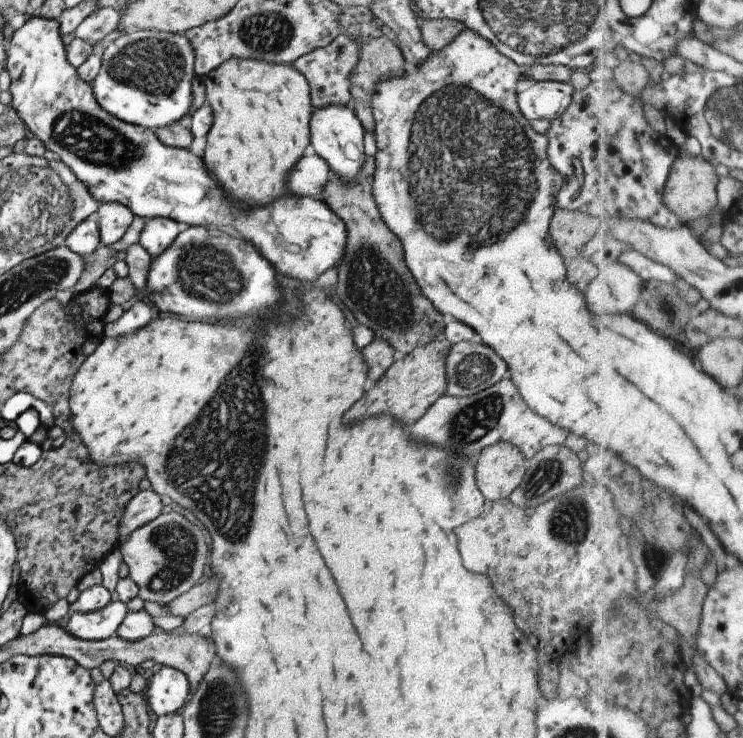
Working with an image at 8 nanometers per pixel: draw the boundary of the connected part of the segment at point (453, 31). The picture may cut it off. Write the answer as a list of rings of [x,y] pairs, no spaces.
[[[423,19],[418,24],[422,40],[431,51],[442,50],[462,29],[466,29],[463,22],[454,19]]]

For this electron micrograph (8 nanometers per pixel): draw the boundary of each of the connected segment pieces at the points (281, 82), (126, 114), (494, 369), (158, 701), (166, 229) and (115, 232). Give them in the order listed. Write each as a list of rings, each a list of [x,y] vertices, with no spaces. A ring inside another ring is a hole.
[[[230,57],[225,60],[217,69],[214,69],[208,76],[202,78],[205,88],[205,97],[207,103],[210,105],[211,113],[213,116],[213,123],[207,134],[207,142],[205,144],[205,150],[201,154],[203,161],[207,166],[207,170],[210,171],[221,184],[224,192],[228,194],[231,199],[242,202],[250,202],[252,206],[264,206],[272,200],[276,200],[280,196],[280,192],[284,190],[286,186],[286,174],[293,169],[294,164],[298,162],[304,156],[304,149],[310,144],[310,117],[314,111],[314,106],[311,99],[311,90],[306,80],[306,77],[299,73],[294,65],[286,63],[268,62],[258,59],[247,59],[240,57]]]
[[[138,31],[122,35],[104,51],[98,76],[90,83],[98,104],[124,122],[157,129],[173,125],[192,106],[195,54],[184,34]]]
[[[461,342],[451,346],[445,362],[452,396],[478,394],[504,377],[506,362],[486,344]]]
[[[163,666],[144,690],[148,706],[156,716],[171,715],[190,699],[187,676],[178,669]]]
[[[164,217],[145,219],[139,243],[148,254],[160,254],[182,232],[182,224]]]
[[[109,202],[103,203],[94,217],[99,224],[101,244],[108,247],[126,234],[135,216],[127,206],[119,202]]]

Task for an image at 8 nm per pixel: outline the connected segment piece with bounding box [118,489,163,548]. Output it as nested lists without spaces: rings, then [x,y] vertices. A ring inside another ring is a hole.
[[[151,490],[138,491],[127,503],[124,507],[120,522],[119,522],[119,542],[118,548],[120,548],[120,544],[125,543],[129,540],[130,535],[141,526],[152,522],[155,518],[161,515],[162,512],[162,501],[160,500],[160,495],[157,492]]]

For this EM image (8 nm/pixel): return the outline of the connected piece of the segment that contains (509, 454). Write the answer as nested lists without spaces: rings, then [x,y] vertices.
[[[511,442],[487,446],[475,462],[475,481],[486,501],[508,500],[527,469],[523,452]]]

